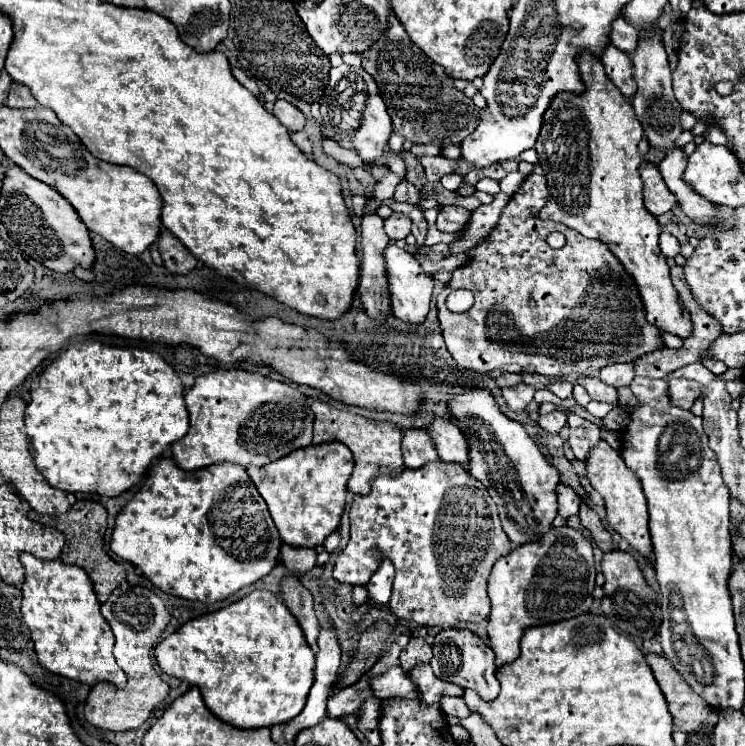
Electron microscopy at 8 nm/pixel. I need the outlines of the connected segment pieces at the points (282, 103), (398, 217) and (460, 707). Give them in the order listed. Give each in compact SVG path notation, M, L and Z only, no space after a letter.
M276 99L272 113L278 117L278 121L288 131L300 131L304 127L304 123L306 123L304 113L296 105L292 105L290 101L286 101L286 99Z
M392 213L386 221L384 221L384 231L392 241L398 239L406 239L410 235L410 219L402 213Z
M446 695L446 697L440 699L440 707L442 707L442 711L446 715L456 715L460 719L464 719L464 717L470 715L470 709L464 703L464 697L448 697Z

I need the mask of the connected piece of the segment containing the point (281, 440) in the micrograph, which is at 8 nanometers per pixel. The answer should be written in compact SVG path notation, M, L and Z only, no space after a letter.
M244 369L216 371L196 377L184 401L190 413L190 429L172 445L174 461L182 469L194 471L224 461L242 467L262 467L300 447L312 445L314 413L306 397L290 383Z

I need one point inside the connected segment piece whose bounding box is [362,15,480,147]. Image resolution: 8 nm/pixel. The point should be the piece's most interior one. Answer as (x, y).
(425, 107)

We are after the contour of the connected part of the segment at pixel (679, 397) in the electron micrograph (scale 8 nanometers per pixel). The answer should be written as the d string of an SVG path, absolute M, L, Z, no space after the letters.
M672 379L670 381L668 397L670 397L672 405L690 409L692 403L698 399L698 395L700 395L700 383L688 381L688 379Z

